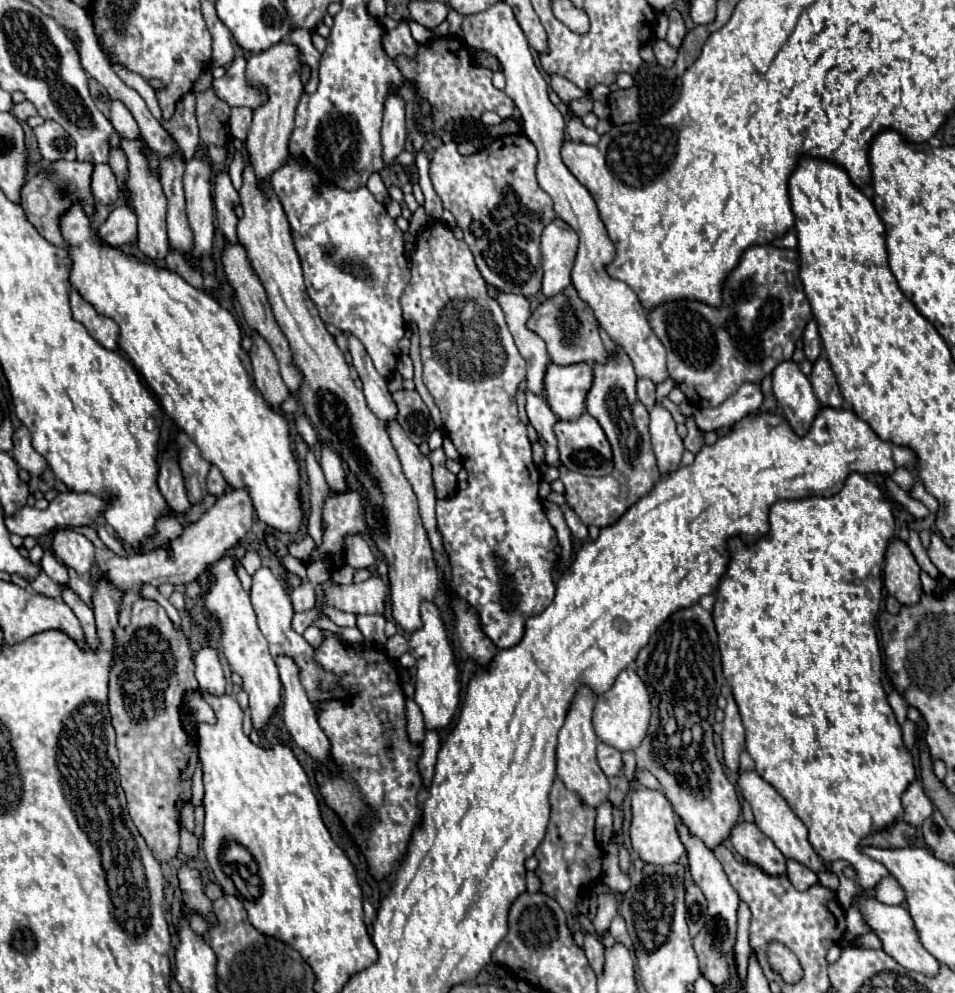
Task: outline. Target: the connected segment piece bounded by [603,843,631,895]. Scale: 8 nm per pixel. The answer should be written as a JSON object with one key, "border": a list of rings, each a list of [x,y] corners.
{"border":[[[607,843],[605,859],[603,859],[603,883],[623,895],[631,889],[631,879],[627,873],[619,869],[617,853],[619,853],[619,847],[615,843]]]}

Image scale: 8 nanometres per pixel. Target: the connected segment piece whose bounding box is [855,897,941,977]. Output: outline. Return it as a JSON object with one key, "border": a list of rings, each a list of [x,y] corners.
{"border":[[[855,899],[855,905],[863,911],[863,917],[867,921],[867,925],[879,935],[879,939],[883,941],[883,951],[889,953],[899,965],[903,965],[909,971],[917,971],[923,973],[925,977],[935,977],[939,973],[939,961],[935,961],[935,957],[921,945],[921,939],[917,937],[917,929],[913,929],[913,919],[909,917],[909,911],[905,907],[891,907],[891,905],[883,905],[877,899]]]}

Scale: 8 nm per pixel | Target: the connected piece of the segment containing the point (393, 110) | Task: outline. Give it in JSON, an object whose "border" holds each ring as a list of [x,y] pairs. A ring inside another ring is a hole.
{"border":[[[395,89],[391,91],[391,95],[385,101],[385,117],[383,117],[381,141],[383,141],[385,167],[391,167],[395,163],[395,157],[405,149],[405,141],[407,141],[405,103],[403,103],[401,95]]]}

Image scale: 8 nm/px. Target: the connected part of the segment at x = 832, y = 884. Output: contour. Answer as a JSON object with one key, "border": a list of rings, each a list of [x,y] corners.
{"border":[[[827,865],[827,870],[817,874],[819,882],[825,887],[831,889],[831,891],[836,892],[839,886],[838,876],[831,870],[831,867]]]}

